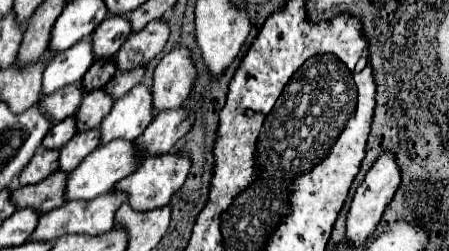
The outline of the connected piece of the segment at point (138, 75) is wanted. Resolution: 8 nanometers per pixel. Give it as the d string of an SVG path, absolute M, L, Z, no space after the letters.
M136 67L136 69L132 69L132 71L118 71L118 73L106 83L106 91L108 91L114 99L126 95L136 83L140 83L144 71L146 71L146 67Z

